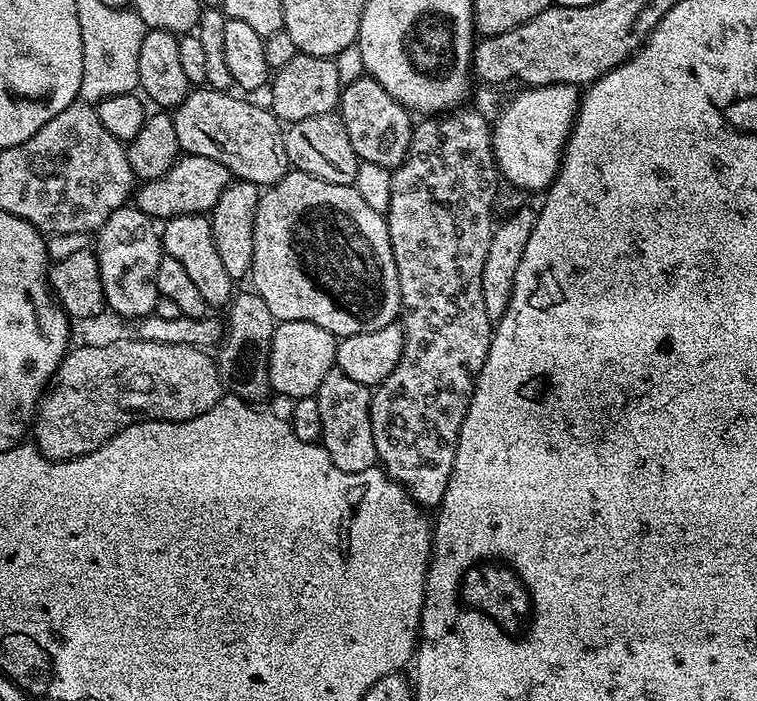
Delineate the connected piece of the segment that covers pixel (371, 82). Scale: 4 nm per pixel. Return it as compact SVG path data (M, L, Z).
M365 74L343 85L338 111L346 126L346 134L350 134L350 146L354 146L354 152L361 161L395 170L406 159L412 141L413 117L409 109L386 94L377 80Z

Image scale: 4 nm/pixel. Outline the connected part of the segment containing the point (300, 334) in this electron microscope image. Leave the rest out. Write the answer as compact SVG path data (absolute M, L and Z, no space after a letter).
M281 320L276 325L272 341L268 347L268 373L270 389L280 396L289 396L289 401L315 397L322 378L326 378L336 368L336 346L338 337L330 330L314 322L301 320Z

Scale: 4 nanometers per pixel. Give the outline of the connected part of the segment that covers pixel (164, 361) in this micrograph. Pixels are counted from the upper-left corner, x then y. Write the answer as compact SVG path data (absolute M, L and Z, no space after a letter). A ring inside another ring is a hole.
M131 339L73 347L64 357L36 406L34 444L42 455L52 460L84 456L139 420L189 420L218 403L222 381L217 361L207 351ZM146 368L148 388L142 380Z

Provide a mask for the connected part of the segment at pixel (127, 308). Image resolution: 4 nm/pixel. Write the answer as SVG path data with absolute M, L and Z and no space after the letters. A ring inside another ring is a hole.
M135 206L114 210L114 214L110 214L95 233L94 251L100 264L100 281L107 307L113 308L120 316L131 318L153 315L156 299L161 296L156 279L162 255L162 236L153 217Z

